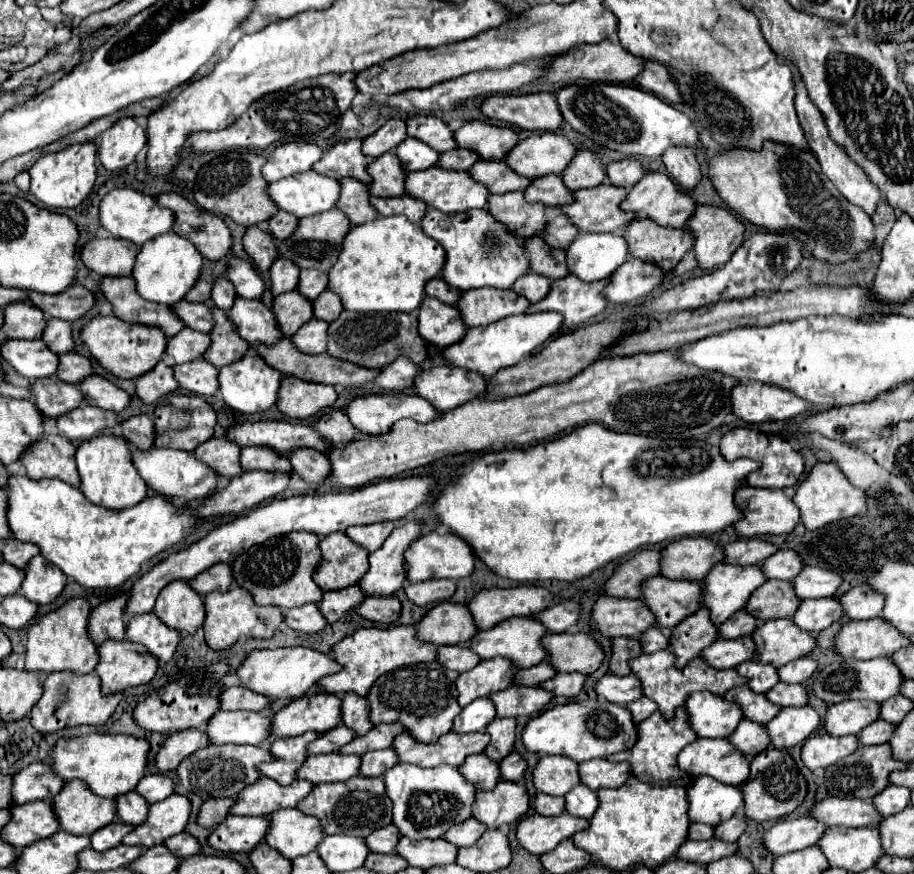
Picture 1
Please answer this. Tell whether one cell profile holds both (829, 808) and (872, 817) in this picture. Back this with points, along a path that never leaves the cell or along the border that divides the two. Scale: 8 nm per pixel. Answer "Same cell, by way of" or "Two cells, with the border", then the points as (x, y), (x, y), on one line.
Same cell, by way of (870, 811)

